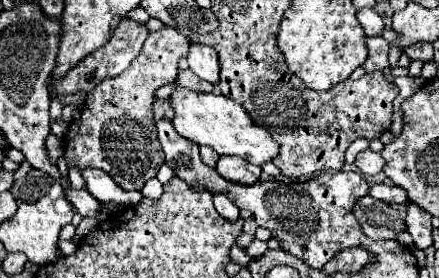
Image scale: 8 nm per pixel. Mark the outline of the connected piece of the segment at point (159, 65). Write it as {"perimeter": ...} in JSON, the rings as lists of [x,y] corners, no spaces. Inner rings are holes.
{"perimeter":[[[164,26],[158,32],[150,32],[150,36],[146,38],[140,54],[132,60],[130,68],[124,70],[116,78],[106,78],[86,96],[80,118],[70,124],[66,138],[64,138],[64,148],[66,148],[64,158],[66,158],[68,168],[76,166],[80,170],[84,170],[84,168],[114,170],[114,180],[124,190],[142,190],[144,182],[156,176],[158,168],[164,164],[164,152],[158,144],[156,126],[154,126],[154,120],[152,120],[154,92],[164,84],[176,82],[178,62],[180,62],[180,58],[184,58],[188,54],[188,46],[190,46],[190,40],[174,28]]]}

